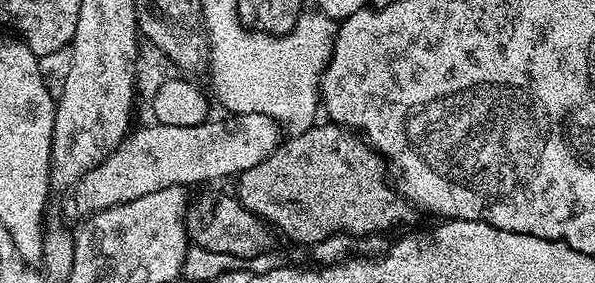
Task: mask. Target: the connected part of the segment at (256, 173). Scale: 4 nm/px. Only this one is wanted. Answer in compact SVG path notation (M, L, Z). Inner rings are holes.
M314 123L308 129L295 132L295 137L287 141L285 138L263 162L239 173L236 177L238 202L279 234L282 232L288 240L299 241L306 247L313 247L319 241L344 233L362 237L365 233L386 233L389 229L412 224L415 206L403 194L402 198L386 186L387 162L378 150L355 130L333 123L325 124Z

